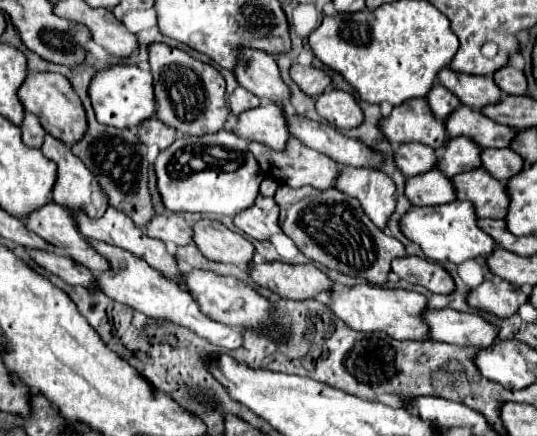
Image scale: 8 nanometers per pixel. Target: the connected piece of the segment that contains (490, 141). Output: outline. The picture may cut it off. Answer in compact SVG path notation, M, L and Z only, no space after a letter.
M459 106L445 120L449 136L467 136L475 140L481 148L507 148L515 138L517 130L511 126L503 126L481 112L475 112L469 106Z

